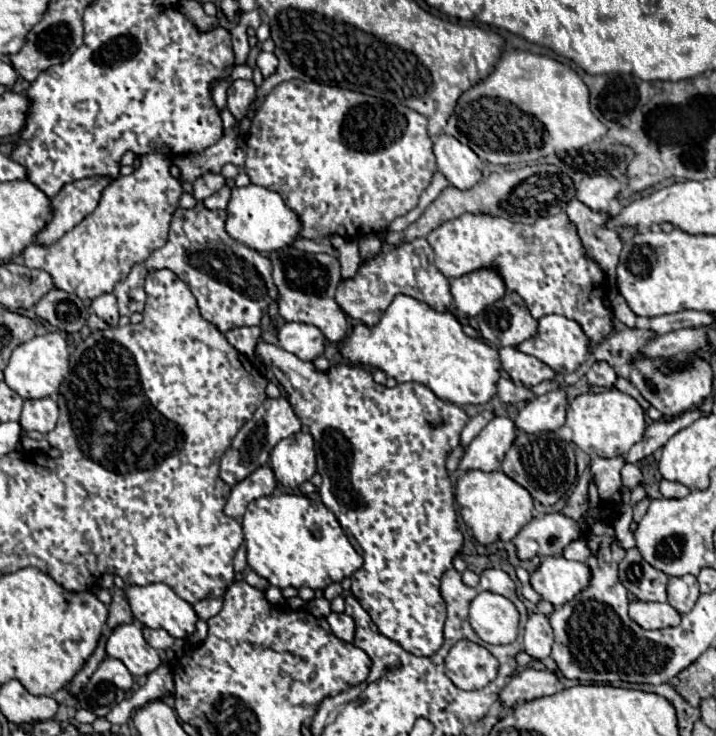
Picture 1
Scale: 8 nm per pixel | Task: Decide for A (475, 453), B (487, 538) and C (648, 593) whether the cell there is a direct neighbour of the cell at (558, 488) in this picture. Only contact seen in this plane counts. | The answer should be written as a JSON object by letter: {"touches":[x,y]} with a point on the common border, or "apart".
{"A":{"touches":[507,450]},"B":{"touches":[518,484]},"C":"apart"}

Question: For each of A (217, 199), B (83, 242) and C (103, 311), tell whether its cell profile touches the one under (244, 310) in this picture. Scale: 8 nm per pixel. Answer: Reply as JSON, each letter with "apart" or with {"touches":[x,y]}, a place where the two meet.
{"A":{"touches":[212,209]},"B":{"touches":[150,253]},"C":{"touches":[117,303]}}

